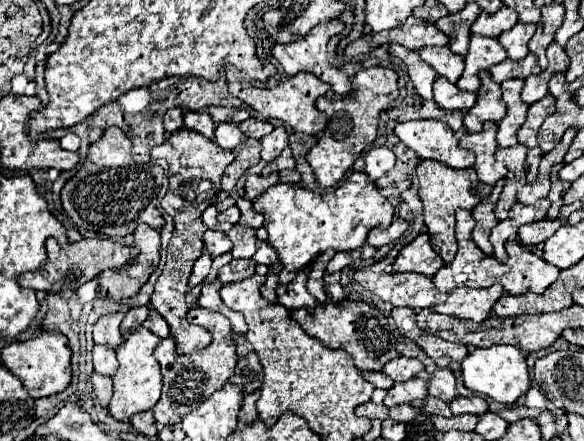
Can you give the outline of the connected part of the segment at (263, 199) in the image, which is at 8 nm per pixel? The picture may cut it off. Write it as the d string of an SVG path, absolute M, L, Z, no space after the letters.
M363 171L351 173L341 187L329 189L327 193L277 183L255 199L253 209L265 215L269 243L275 247L283 269L289 275L301 271L303 265L309 265L329 247L335 251L359 249L373 227L391 225L395 215L393 205L379 193L379 187L373 181L367 181L367 173Z

